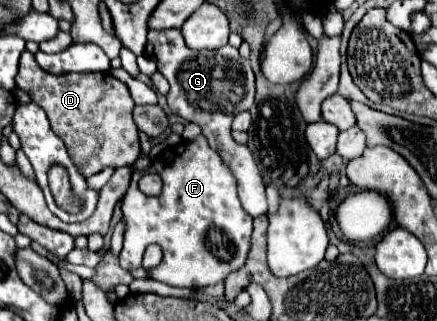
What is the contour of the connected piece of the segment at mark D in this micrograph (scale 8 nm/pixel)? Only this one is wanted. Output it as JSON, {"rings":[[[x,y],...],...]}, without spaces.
{"rings":[[[24,50],[16,86],[28,92],[32,96],[32,102],[36,102],[48,114],[54,134],[66,144],[70,156],[74,156],[74,162],[86,176],[98,174],[108,166],[118,168],[136,162],[140,154],[140,142],[138,128],[132,120],[134,100],[128,88],[122,82],[114,80],[114,76],[108,72],[54,76],[38,66],[34,54]]]}

